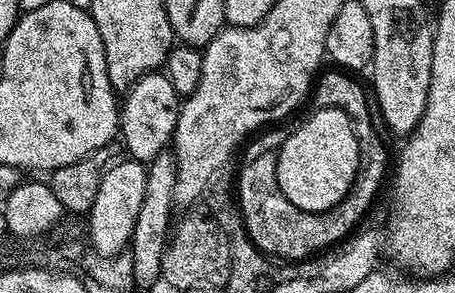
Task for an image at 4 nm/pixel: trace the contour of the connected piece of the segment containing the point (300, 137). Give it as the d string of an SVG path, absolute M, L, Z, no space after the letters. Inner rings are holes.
M332 107L318 109L311 113L301 126L297 125L294 128L292 135L281 145L281 148L276 150L277 178L283 195L287 195L287 199L291 199L291 203L295 203L295 207L308 213L322 213L335 207L335 203L339 203L343 199L343 195L347 195L347 191L353 186L361 160L355 131L342 109Z

